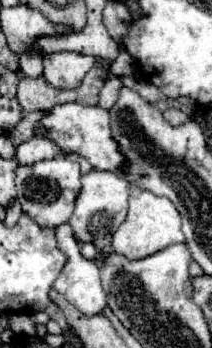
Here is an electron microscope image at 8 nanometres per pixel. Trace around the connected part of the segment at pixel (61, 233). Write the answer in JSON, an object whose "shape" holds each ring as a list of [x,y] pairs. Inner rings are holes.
{"shape":[[[61,224],[59,228],[55,228],[55,234],[57,234],[59,248],[67,254],[69,260],[67,260],[65,268],[61,270],[59,278],[55,280],[53,288],[55,288],[59,294],[63,294],[83,316],[91,318],[91,316],[95,316],[95,314],[101,314],[103,308],[107,306],[107,300],[105,300],[105,292],[103,292],[103,288],[101,288],[101,282],[99,282],[99,268],[97,268],[97,264],[91,262],[91,260],[85,260],[85,258],[81,256],[79,244],[77,244],[77,240],[75,240],[73,230],[71,230],[69,224]]]}

